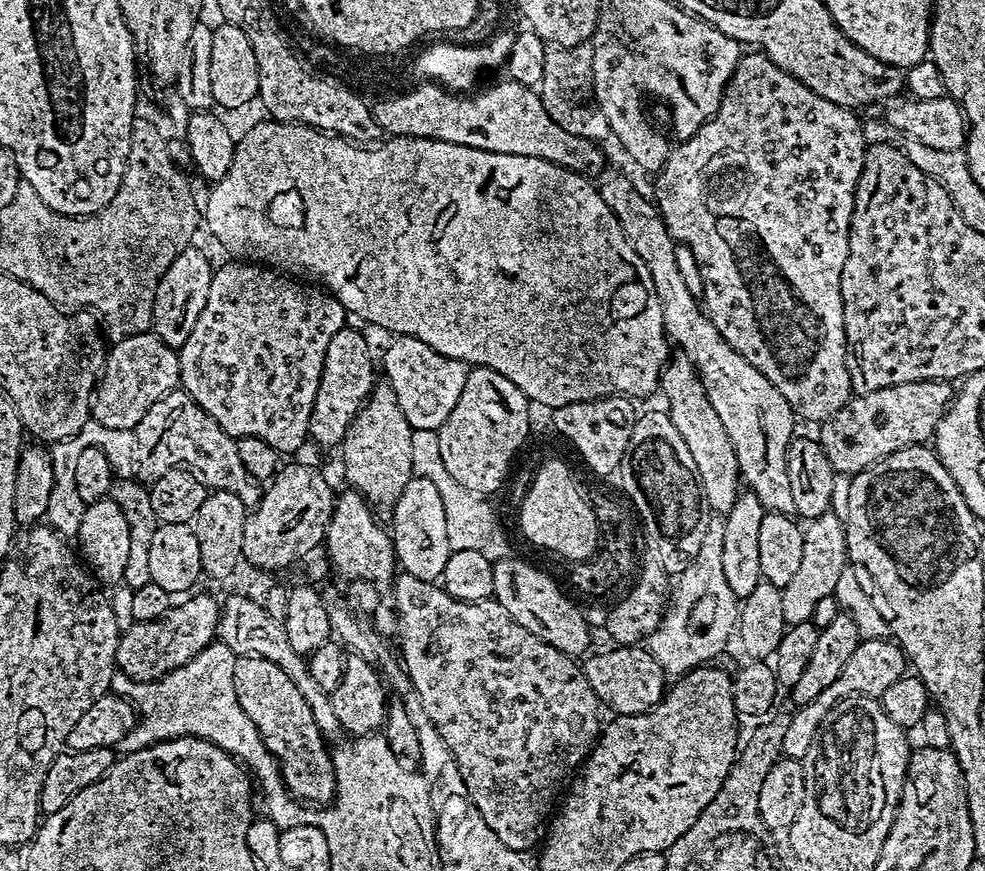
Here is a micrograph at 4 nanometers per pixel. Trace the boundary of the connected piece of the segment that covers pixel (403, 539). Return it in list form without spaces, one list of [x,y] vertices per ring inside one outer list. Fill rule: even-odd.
[[[414,476],[402,490],[402,497],[392,509],[392,515],[394,518],[390,526],[399,567],[409,576],[422,578],[423,581],[437,581],[443,575],[453,550],[446,535],[445,506],[433,480]]]

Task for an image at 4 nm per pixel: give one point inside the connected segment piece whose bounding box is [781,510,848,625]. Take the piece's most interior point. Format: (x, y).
(824, 554)

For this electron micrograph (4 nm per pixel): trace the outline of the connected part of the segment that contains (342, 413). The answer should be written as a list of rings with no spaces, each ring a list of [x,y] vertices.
[[[346,326],[330,338],[330,346],[326,346],[326,362],[322,370],[322,378],[318,382],[318,394],[314,398],[314,410],[310,414],[309,437],[320,444],[339,445],[344,439],[350,422],[358,414],[358,410],[368,401],[368,395],[372,393],[372,385],[377,383],[378,376],[372,373],[372,352],[368,349],[368,340],[352,326]]]

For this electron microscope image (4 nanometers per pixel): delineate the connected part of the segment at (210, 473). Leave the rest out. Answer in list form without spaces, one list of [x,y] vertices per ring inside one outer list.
[[[182,388],[173,389],[146,412],[135,428],[137,436],[137,477],[144,482],[157,480],[171,468],[187,466],[213,491],[238,494],[246,509],[255,508],[263,489],[246,470],[238,455],[237,439],[226,434],[212,416],[198,406]]]

